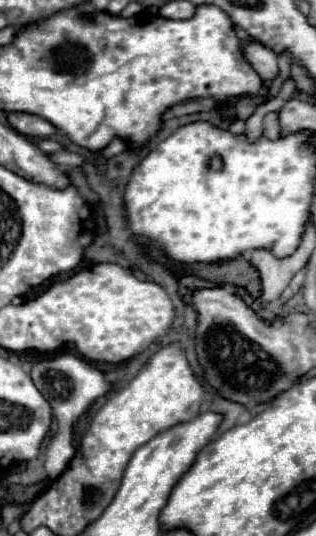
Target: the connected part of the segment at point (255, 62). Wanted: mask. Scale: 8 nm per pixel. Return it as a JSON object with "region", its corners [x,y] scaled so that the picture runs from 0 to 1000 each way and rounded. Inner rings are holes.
{"region":[[[782,76],[769,80],[769,103],[782,118],[820,136],[826,147],[870,147],[883,136],[877,103],[858,88],[832,84],[826,76]]]}

